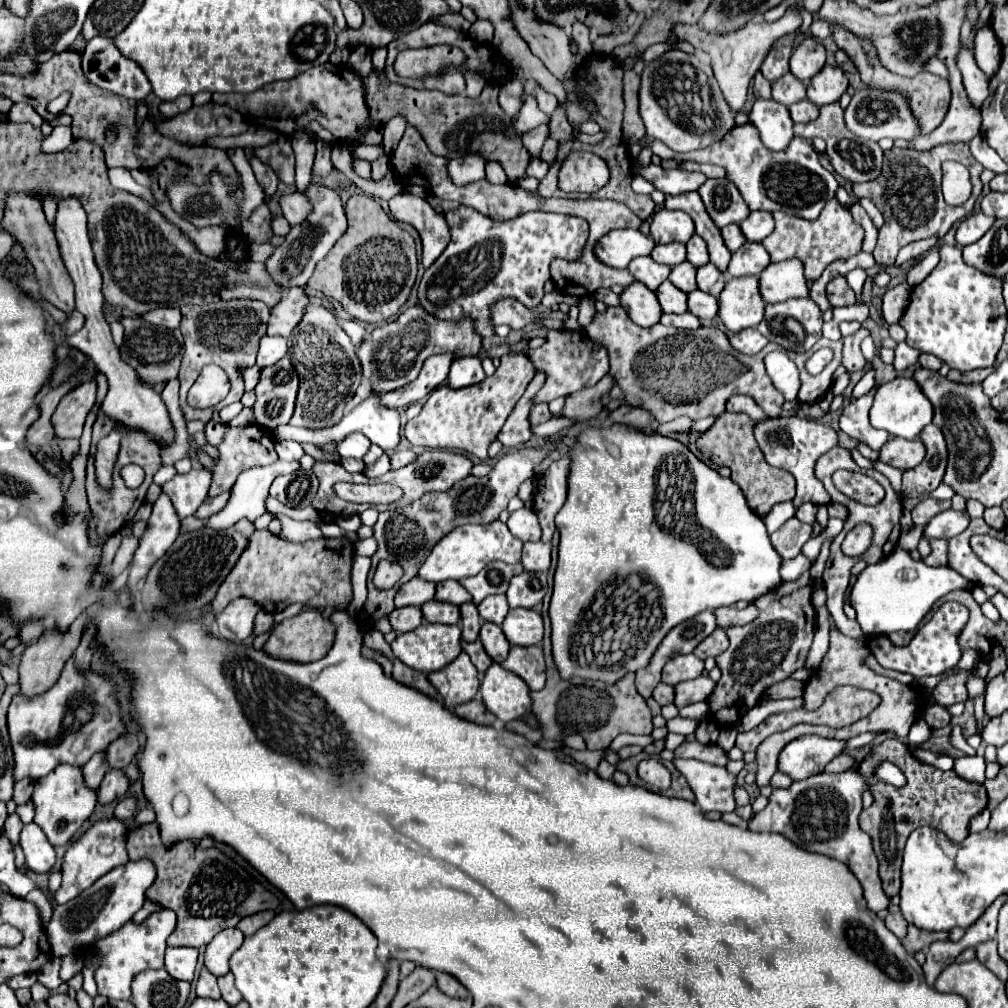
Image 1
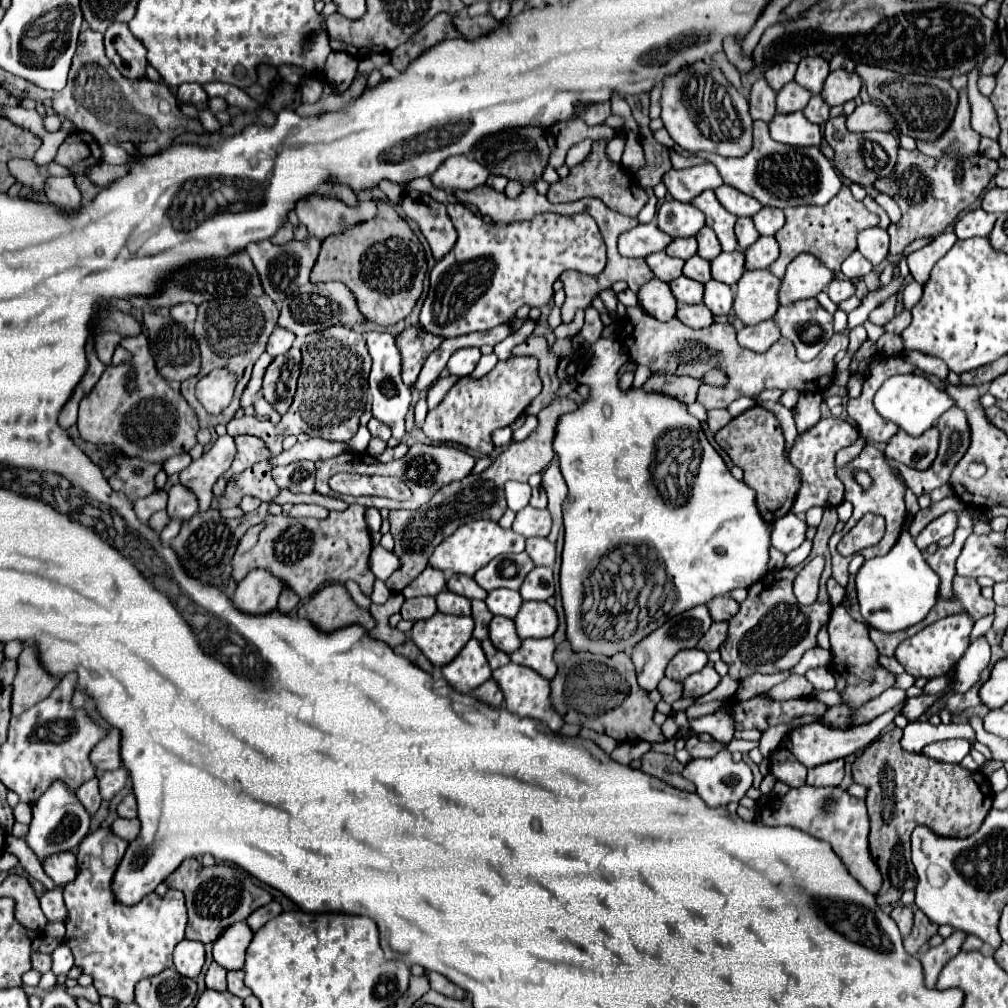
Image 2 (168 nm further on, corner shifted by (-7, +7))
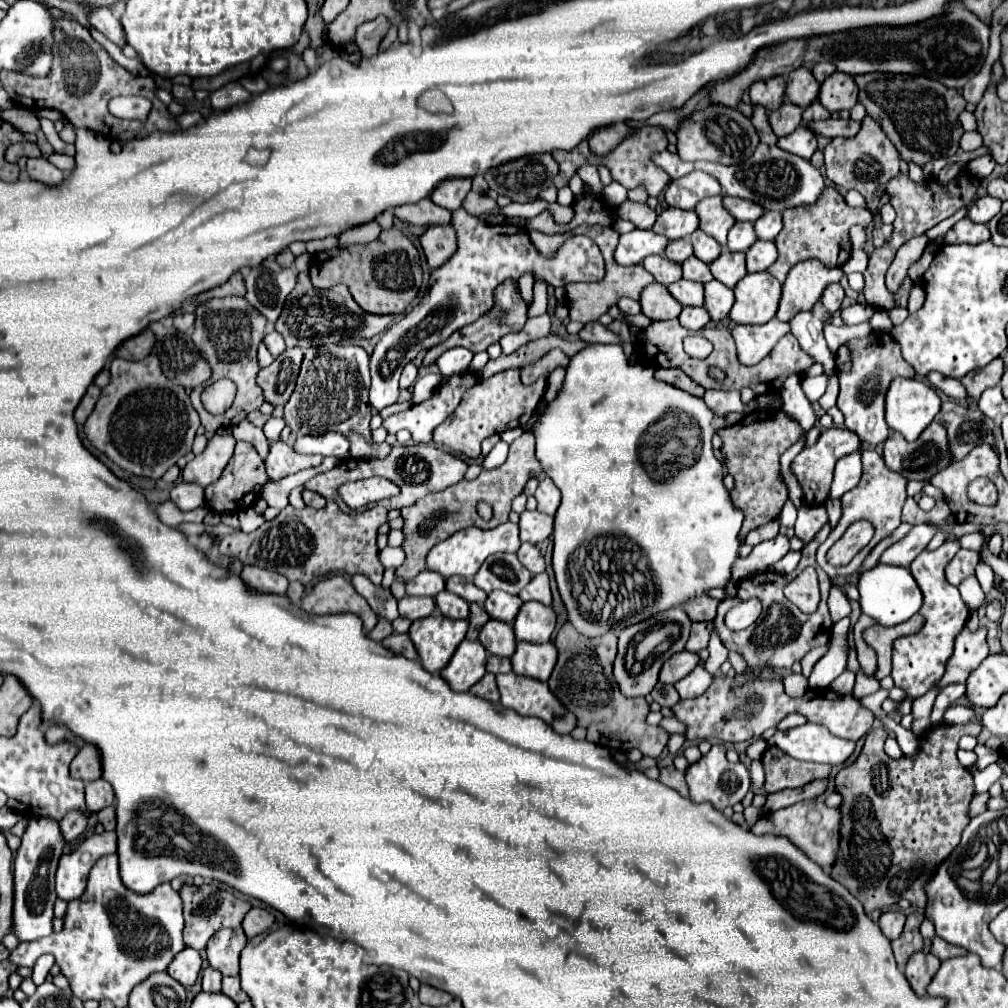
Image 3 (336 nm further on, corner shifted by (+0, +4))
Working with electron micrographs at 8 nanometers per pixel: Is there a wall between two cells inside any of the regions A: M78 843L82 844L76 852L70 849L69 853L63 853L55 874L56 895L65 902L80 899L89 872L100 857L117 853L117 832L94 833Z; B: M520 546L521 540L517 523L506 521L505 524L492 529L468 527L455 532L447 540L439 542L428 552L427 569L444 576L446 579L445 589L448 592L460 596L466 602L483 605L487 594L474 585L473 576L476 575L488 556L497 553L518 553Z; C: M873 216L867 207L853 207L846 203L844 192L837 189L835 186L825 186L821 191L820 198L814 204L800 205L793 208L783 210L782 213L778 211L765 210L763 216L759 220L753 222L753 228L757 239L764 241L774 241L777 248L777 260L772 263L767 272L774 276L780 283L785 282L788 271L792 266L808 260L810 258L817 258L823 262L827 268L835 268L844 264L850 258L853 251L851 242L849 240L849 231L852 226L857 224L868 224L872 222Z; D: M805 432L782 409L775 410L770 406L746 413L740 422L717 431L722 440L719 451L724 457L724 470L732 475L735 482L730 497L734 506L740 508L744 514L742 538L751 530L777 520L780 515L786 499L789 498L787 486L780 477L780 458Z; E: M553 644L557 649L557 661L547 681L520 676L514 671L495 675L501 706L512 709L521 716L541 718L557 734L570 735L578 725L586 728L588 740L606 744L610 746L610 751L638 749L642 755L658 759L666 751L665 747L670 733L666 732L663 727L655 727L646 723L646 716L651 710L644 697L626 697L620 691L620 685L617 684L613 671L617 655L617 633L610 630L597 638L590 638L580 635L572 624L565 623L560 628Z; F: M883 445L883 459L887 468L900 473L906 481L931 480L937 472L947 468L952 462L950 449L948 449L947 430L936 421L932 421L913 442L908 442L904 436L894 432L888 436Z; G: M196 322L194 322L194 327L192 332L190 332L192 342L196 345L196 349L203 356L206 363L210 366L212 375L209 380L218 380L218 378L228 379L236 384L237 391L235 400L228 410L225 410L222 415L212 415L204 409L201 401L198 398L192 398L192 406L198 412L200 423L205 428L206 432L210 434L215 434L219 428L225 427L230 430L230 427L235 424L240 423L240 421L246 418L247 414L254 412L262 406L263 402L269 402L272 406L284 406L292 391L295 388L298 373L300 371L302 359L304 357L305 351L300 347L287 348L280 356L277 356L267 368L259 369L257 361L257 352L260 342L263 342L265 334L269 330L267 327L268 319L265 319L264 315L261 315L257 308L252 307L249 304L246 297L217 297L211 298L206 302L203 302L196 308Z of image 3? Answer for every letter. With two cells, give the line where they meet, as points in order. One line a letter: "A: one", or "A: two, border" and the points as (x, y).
A: one
B: two, border (446, 579), (451, 575), (461, 575), (472, 579)
C: two, border (782, 213), (782, 227), (774, 240)
D: one
E: two, border (547, 681), (547, 686), (551, 693), (573, 715), (577, 724)
F: one
G: two, border (259, 369), (256, 374), (256, 382), (262, 390), (265, 400)

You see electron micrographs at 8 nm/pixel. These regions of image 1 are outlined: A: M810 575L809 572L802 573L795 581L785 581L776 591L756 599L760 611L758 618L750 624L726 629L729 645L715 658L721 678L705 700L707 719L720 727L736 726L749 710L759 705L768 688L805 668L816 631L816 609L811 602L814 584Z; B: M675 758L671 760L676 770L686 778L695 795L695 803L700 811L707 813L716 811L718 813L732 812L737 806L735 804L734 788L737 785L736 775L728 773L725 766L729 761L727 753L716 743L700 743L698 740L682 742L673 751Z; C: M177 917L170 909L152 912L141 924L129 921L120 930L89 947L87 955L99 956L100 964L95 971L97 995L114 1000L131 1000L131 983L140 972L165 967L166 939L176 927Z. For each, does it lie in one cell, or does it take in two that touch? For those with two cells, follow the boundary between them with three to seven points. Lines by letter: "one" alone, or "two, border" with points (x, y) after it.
A: one
B: two, border (675, 758), (693, 757), (724, 767)
C: one

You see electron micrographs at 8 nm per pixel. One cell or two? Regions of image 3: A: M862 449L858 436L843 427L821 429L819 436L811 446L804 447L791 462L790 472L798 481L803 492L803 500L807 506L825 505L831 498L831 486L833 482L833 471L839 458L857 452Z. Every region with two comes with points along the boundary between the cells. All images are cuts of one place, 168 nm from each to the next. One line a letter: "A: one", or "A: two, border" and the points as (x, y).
A: one

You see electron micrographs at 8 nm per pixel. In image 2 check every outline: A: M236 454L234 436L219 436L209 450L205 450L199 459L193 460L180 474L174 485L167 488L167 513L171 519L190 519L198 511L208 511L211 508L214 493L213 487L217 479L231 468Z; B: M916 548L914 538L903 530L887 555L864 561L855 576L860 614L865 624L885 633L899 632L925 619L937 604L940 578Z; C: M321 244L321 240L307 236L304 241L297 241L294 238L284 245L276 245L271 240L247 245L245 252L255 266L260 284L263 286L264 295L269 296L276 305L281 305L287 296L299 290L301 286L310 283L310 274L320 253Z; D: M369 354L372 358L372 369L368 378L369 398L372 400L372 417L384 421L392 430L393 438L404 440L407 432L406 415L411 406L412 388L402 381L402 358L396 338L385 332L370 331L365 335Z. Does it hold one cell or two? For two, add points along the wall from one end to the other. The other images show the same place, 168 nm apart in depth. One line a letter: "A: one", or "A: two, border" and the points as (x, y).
A: two, border (176, 481), (184, 484), (194, 494), (197, 499), (198, 510)
B: one
C: one
D: one

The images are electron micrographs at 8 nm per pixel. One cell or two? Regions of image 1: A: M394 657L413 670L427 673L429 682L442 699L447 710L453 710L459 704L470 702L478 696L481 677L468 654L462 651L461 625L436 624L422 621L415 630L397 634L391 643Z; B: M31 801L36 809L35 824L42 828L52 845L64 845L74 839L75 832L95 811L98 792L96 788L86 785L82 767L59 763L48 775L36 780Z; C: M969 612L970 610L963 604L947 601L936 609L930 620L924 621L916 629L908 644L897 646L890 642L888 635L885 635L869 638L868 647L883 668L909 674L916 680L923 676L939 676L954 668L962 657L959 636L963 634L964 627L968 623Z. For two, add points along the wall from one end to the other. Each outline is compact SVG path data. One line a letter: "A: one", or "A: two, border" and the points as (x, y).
A: two, border (463, 651), (450, 663), (440, 669), (427, 673)
B: one
C: one

